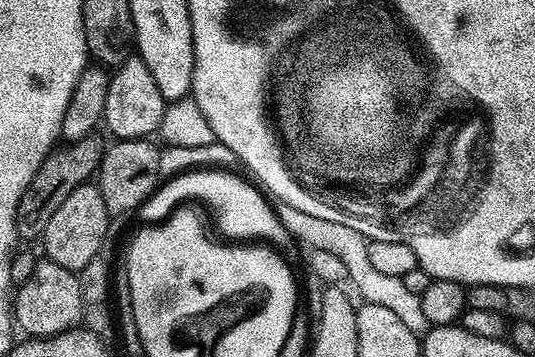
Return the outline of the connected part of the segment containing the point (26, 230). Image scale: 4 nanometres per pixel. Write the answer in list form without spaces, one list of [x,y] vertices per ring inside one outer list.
[[[91,135],[83,141],[67,144],[67,149],[55,148],[40,163],[32,183],[24,191],[20,203],[16,207],[16,227],[19,238],[41,238],[48,227],[48,221],[56,214],[56,209],[81,185],[87,184],[97,174],[98,165],[102,162],[104,145],[97,141],[97,136]]]

